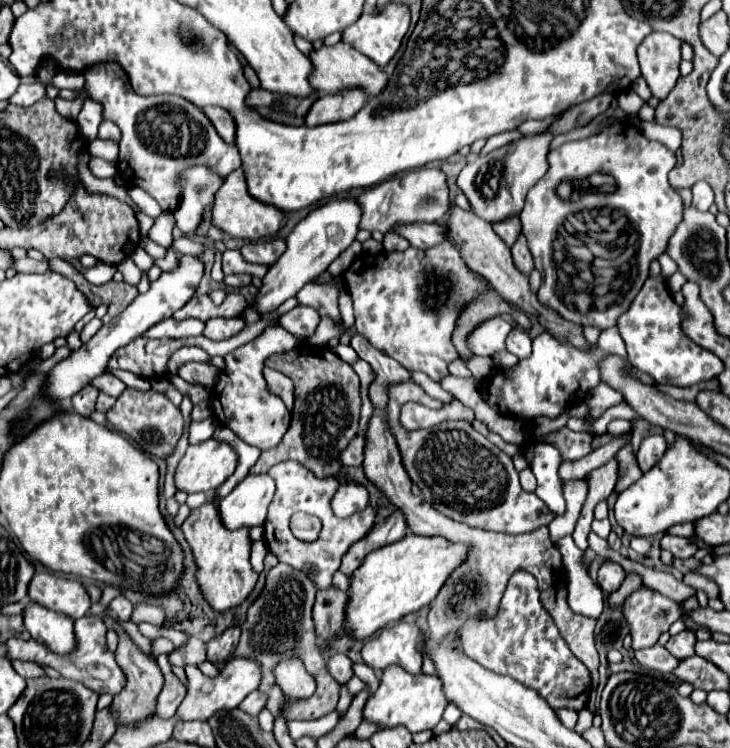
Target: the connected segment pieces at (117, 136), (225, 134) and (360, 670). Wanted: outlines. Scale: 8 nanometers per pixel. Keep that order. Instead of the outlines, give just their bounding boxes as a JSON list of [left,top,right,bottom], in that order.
[[97,120,121,142],[201,106,235,144],[353,663,379,694]]

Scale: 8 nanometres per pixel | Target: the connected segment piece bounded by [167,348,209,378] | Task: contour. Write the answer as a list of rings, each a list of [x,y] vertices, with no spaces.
[[[179,348],[167,364],[167,378],[171,378],[173,370],[177,370],[185,362],[209,362],[209,354],[201,348]]]

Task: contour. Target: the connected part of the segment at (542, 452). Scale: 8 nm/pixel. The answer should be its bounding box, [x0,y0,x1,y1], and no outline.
[531,444,565,516]

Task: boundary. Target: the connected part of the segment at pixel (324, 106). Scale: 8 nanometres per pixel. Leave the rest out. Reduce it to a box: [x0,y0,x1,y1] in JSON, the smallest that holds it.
[307,88,367,126]

